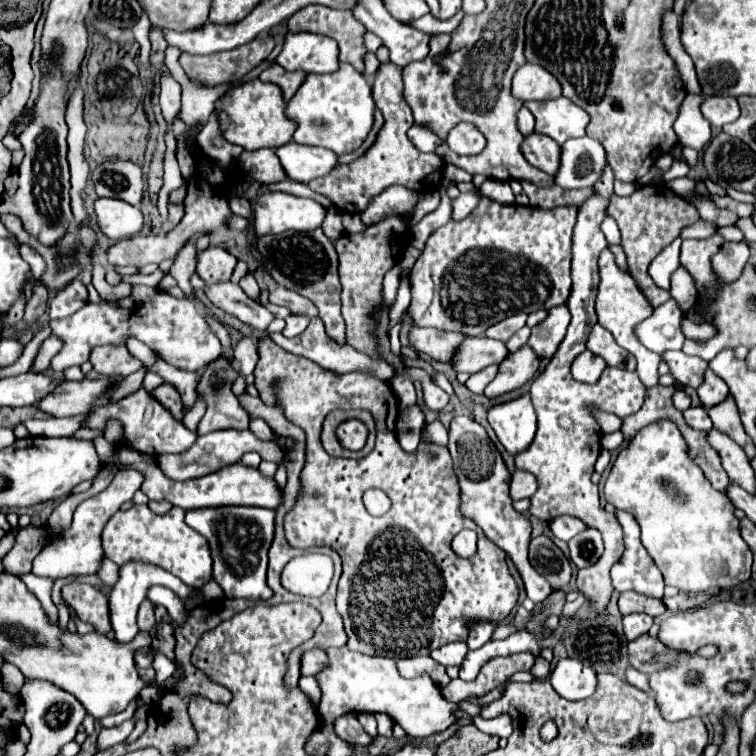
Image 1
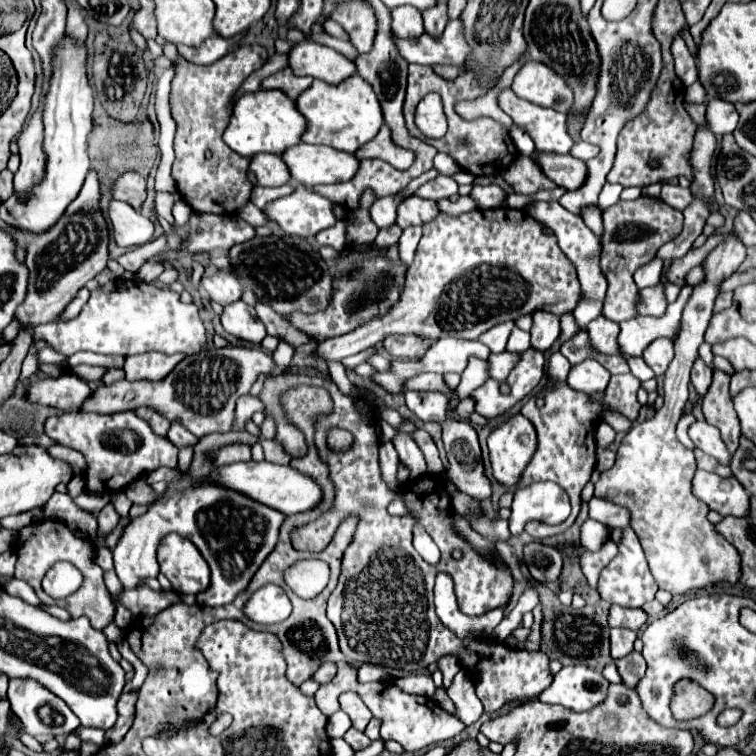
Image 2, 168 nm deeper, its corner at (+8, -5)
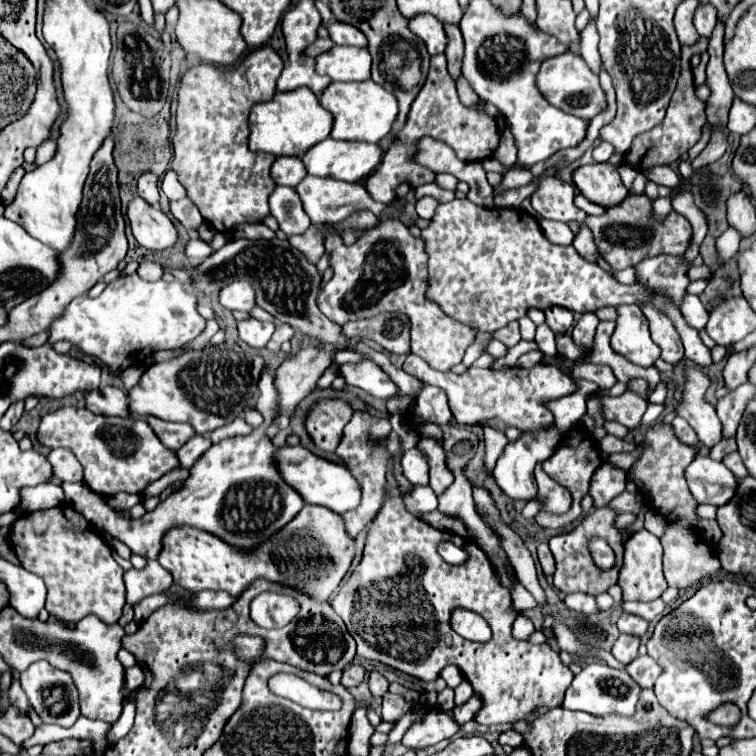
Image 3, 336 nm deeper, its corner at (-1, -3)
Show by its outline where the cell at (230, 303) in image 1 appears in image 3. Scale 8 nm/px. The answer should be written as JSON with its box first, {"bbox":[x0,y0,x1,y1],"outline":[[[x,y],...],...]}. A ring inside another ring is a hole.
{"bbox":[237,319,275,349],"outline":[[[255,319],[241,321],[237,327],[239,327],[241,341],[245,341],[249,347],[255,347],[255,349],[263,349],[275,331],[271,323],[261,323]]]}

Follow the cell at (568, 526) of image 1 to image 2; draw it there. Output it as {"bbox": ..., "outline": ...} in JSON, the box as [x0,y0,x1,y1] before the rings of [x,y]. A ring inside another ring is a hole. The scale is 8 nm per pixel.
{"bbox":[580,519,606,551],"outline":[[[588,519],[582,527],[580,527],[580,545],[584,549],[592,549],[598,551],[600,545],[604,543],[606,537],[606,527],[594,519]]]}

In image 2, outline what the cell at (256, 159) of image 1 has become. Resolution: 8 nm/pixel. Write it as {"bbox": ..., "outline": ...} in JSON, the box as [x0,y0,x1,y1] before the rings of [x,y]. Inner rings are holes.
{"bbox":[248,153,290,187],"outline":[[[258,153],[256,157],[250,159],[248,167],[248,179],[254,185],[262,187],[280,187],[290,181],[288,167],[278,155],[272,153]]]}

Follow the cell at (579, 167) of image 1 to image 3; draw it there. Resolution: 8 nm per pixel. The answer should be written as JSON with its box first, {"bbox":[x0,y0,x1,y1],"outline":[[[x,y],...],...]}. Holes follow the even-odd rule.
{"bbox":[593,143,615,163],"outline":[[[601,143],[601,145],[597,145],[597,147],[593,149],[593,159],[597,159],[599,163],[609,161],[609,157],[613,155],[613,151],[615,151],[615,147],[613,147],[611,143]]]}

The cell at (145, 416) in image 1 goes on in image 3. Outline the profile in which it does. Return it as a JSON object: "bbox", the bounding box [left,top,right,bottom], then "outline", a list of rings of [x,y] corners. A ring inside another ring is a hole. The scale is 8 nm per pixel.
{"bbox":[37,407,177,497],"outline":[[[61,407],[47,413],[37,429],[37,441],[47,449],[71,449],[85,469],[85,483],[105,497],[119,491],[141,493],[149,483],[177,467],[175,451],[163,447],[145,419],[105,417],[85,407]]]}

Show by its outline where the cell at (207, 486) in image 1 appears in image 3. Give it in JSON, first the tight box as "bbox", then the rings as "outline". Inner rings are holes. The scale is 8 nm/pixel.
{"bbox":[277,447,361,513],"outline":[[[281,447],[281,451],[277,453],[277,465],[281,467],[281,475],[285,475],[285,481],[293,483],[293,487],[297,487],[307,503],[329,507],[335,513],[347,513],[355,509],[361,501],[361,487],[357,479],[349,473],[349,469],[345,465],[317,457],[307,447]]]}

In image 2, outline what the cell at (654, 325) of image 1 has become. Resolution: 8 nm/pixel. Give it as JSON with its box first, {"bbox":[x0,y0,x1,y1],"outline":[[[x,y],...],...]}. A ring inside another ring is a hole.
{"bbox":[618,285,692,357],"outline":[[[684,285],[678,299],[668,305],[668,309],[662,317],[640,315],[640,317],[622,321],[620,323],[620,335],[618,335],[620,349],[626,355],[640,357],[652,341],[656,341],[660,337],[672,337],[674,335],[672,327],[680,325],[680,315],[682,315],[682,309],[684,309],[690,293],[692,293],[692,287]]]}

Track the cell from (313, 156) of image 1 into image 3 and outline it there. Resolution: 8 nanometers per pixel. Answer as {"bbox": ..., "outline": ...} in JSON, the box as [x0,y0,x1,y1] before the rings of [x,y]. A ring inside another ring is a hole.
{"bbox":[301,139,385,181],"outline":[[[325,139],[311,147],[301,159],[309,171],[309,175],[321,175],[321,177],[333,177],[341,181],[359,181],[361,177],[369,177],[383,161],[385,151],[377,143],[361,143],[361,141],[337,141],[337,139]]]}

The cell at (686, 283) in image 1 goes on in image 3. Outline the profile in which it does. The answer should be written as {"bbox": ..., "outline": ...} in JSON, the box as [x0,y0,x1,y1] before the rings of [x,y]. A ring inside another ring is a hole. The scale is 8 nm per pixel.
{"bbox":[717,227,741,261],"outline":[[[729,227],[719,239],[717,239],[717,251],[719,251],[719,257],[729,261],[737,251],[739,251],[739,243],[741,243],[741,235],[737,229]]]}

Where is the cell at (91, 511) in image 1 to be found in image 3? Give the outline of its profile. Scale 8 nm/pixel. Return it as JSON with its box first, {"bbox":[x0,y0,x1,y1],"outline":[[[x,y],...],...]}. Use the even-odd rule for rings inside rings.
{"bbox":[15,483,63,511],"outline":[[[41,483],[35,487],[23,487],[21,489],[21,503],[15,511],[39,511],[39,509],[49,509],[57,507],[57,503],[63,503],[63,491],[59,485],[53,483]]]}

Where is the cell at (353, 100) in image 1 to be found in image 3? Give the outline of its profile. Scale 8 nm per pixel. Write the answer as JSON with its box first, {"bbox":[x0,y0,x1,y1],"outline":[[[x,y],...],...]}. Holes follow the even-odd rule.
{"bbox":[319,79,397,143],"outline":[[[371,79],[361,83],[331,83],[325,93],[321,93],[319,101],[335,119],[331,131],[333,139],[379,143],[383,137],[389,135],[397,117],[397,99],[385,87]]]}

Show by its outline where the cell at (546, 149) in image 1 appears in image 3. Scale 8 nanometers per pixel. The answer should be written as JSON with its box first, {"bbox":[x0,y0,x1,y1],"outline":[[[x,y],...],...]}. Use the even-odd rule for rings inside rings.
{"bbox":[573,163,629,209],"outline":[[[611,163],[585,165],[573,173],[577,189],[591,201],[605,209],[617,207],[629,195],[617,169]]]}

